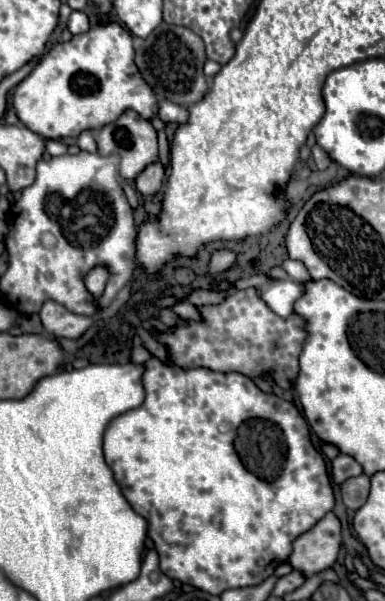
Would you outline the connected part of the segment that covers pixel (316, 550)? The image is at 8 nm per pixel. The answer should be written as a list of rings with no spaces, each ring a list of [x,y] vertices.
[[[328,513],[308,533],[294,541],[288,563],[292,569],[304,573],[304,577],[312,577],[336,563],[340,543],[340,521],[334,513]]]

